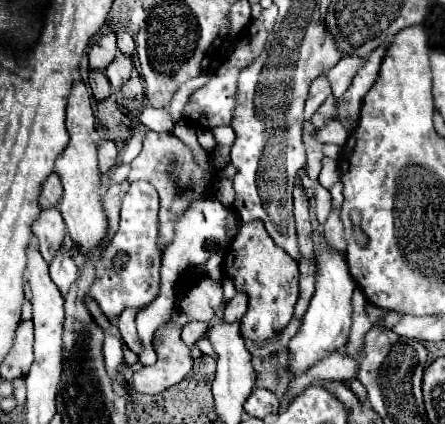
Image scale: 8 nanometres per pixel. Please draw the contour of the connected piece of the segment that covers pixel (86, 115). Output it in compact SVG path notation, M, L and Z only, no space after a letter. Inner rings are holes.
M79 78L73 84L69 102L67 102L69 144L55 160L55 172L59 174L61 184L63 184L63 196L61 196L61 202L57 204L57 208L63 214L63 220L69 228L69 236L81 248L83 256L87 252L91 252L93 248L97 248L97 244L105 238L105 232L107 232L107 216L103 212L99 198L95 196L95 190L99 188L101 172L97 168L95 142L91 140L93 130L95 130L95 118L93 118L93 110L91 110L91 94L89 94L87 84Z

